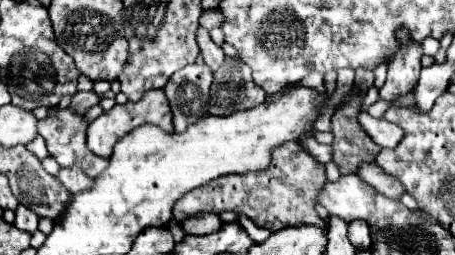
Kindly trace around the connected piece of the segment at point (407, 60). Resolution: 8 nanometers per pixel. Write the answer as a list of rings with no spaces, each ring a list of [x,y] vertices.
[[[399,30],[399,40],[405,46],[391,60],[389,70],[387,70],[387,80],[385,80],[383,88],[379,90],[379,96],[383,100],[389,100],[389,102],[399,98],[399,96],[405,96],[407,92],[411,92],[422,69],[421,59],[424,53],[421,44],[411,42],[407,38],[405,30]]]

